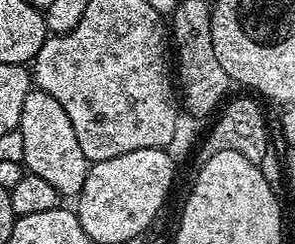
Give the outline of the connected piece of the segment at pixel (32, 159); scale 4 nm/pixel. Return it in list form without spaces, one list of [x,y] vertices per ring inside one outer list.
[[[32,87],[31,92],[25,94],[25,106],[21,106],[21,122],[17,131],[21,134],[25,145],[25,158],[22,163],[24,169],[32,176],[45,178],[45,182],[52,184],[64,198],[78,197],[81,186],[85,186],[89,161],[85,158],[85,153],[81,151],[81,145],[77,142],[77,134],[73,130],[73,122],[69,122],[69,114],[65,114],[61,102],[57,102],[53,94],[44,92],[42,88]]]

